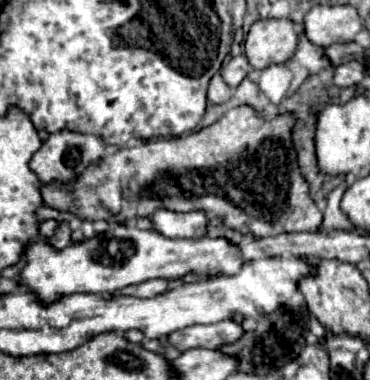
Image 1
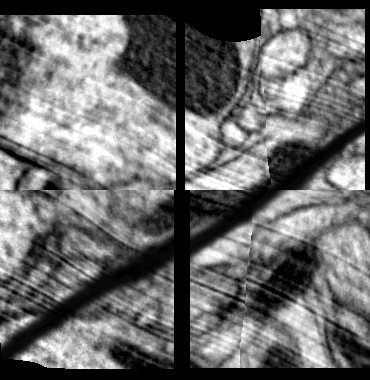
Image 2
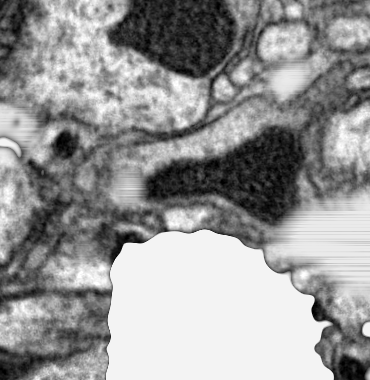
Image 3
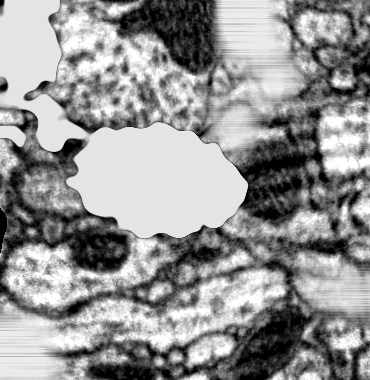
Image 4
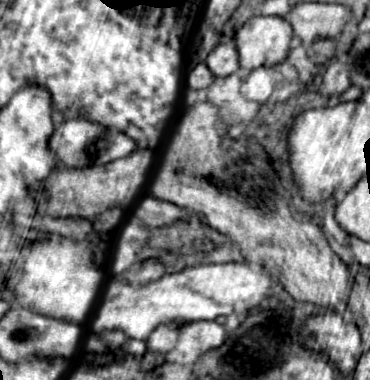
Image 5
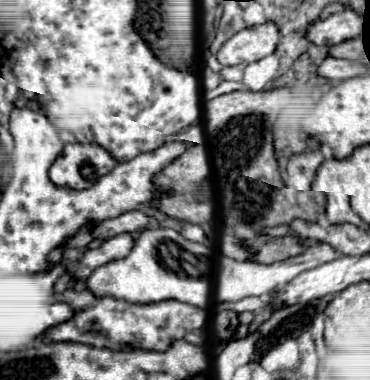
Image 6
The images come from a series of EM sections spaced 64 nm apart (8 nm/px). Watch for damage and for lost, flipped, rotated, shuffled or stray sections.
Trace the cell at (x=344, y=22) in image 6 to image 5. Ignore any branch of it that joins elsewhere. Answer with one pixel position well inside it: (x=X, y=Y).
(x=311, y=21)

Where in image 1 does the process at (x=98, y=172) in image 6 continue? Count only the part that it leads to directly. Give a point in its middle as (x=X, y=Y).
(x=64, y=156)

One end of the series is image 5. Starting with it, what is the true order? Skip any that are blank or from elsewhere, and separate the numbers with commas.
5, 4, 1, 3, 2, 6

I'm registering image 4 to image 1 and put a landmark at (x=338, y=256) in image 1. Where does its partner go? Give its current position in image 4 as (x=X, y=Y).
(x=344, y=256)

